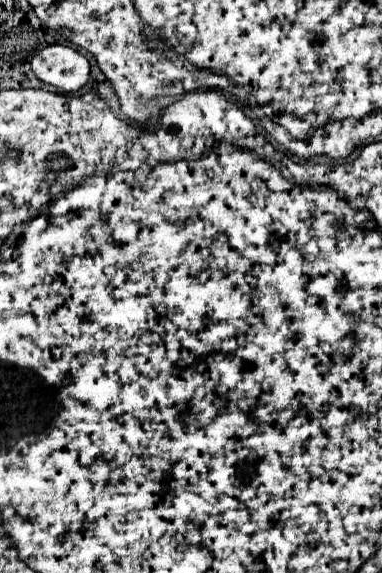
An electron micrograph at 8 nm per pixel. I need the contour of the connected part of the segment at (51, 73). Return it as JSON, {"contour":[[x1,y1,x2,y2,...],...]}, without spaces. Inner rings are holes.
{"contour":[[50,45,32,59,36,77,60,91,74,93,90,79,90,63,68,45]]}

